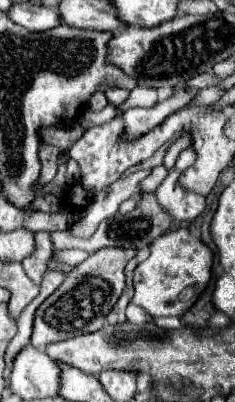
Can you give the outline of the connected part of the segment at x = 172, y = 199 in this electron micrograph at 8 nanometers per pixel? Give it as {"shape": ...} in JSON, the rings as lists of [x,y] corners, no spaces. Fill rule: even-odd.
{"shape":[[[183,150],[177,158],[177,164],[169,170],[167,178],[155,190],[157,202],[173,218],[173,222],[193,222],[205,210],[205,198],[201,194],[189,192],[177,184],[177,178],[195,162],[195,150]]]}

